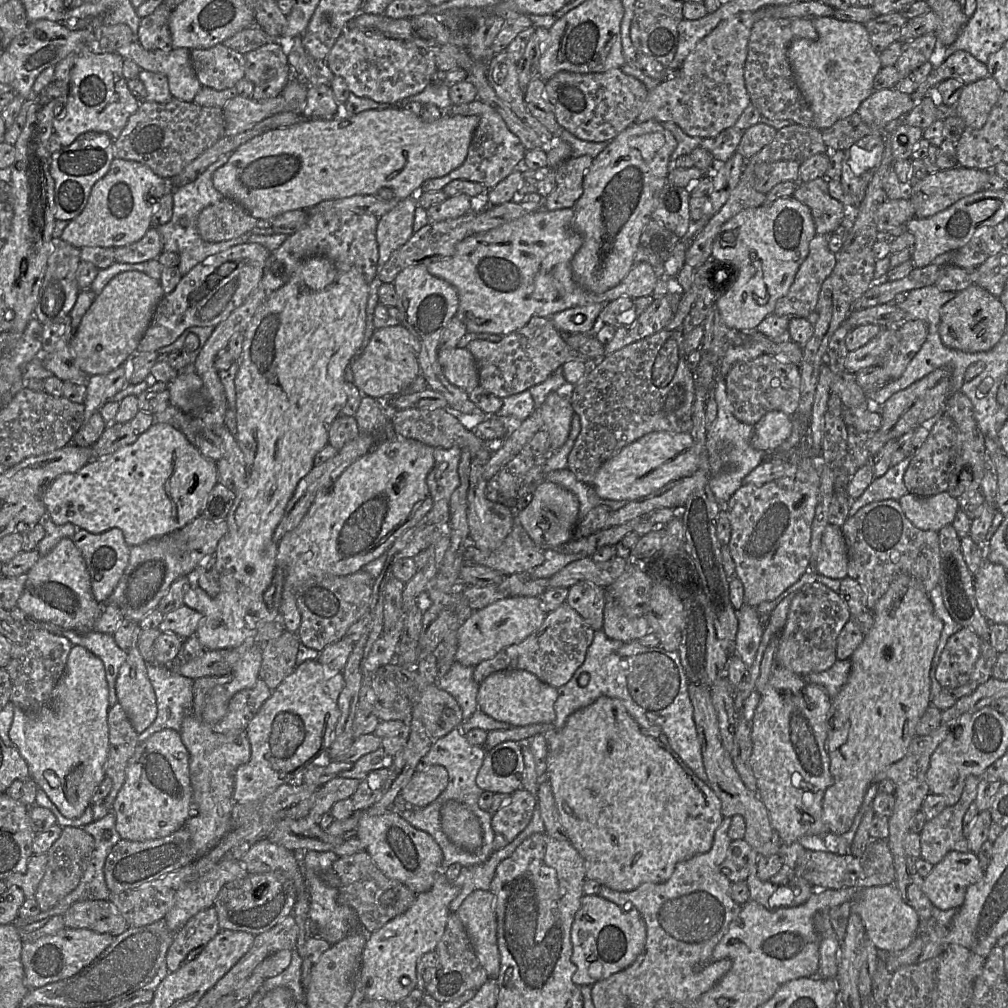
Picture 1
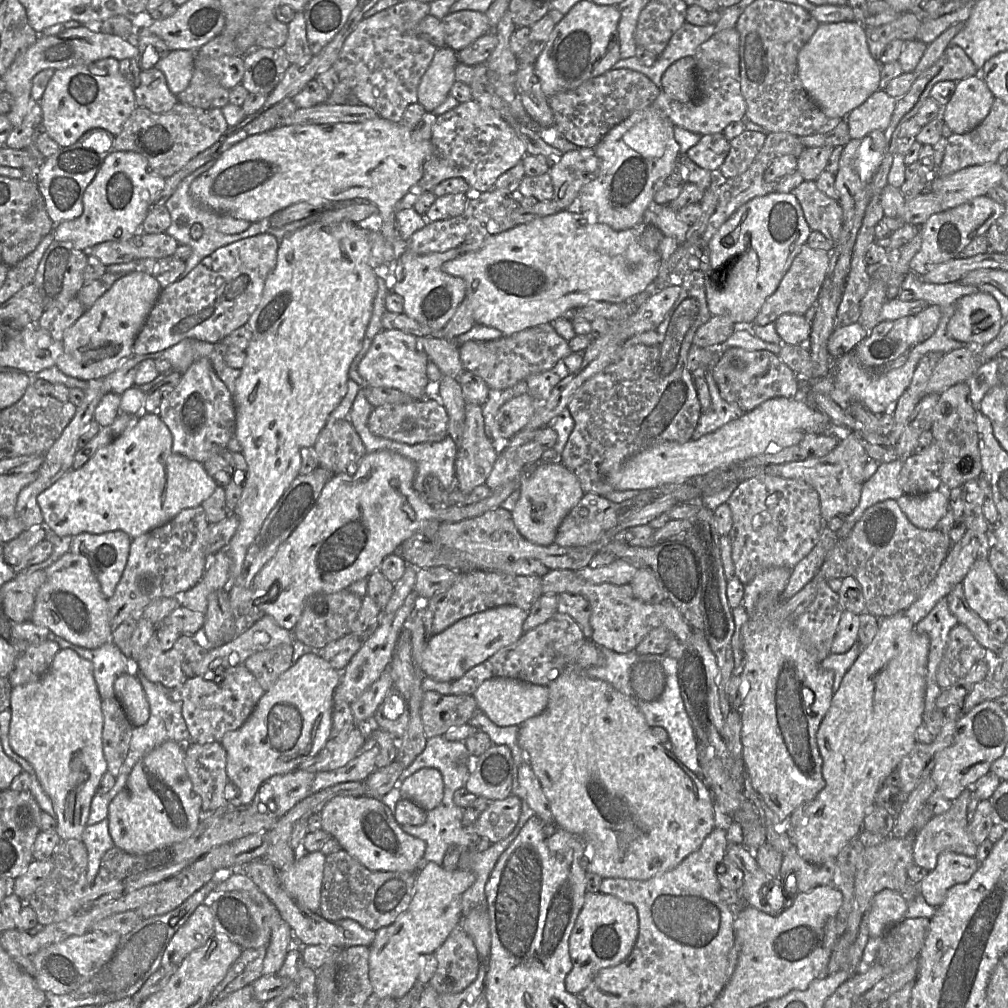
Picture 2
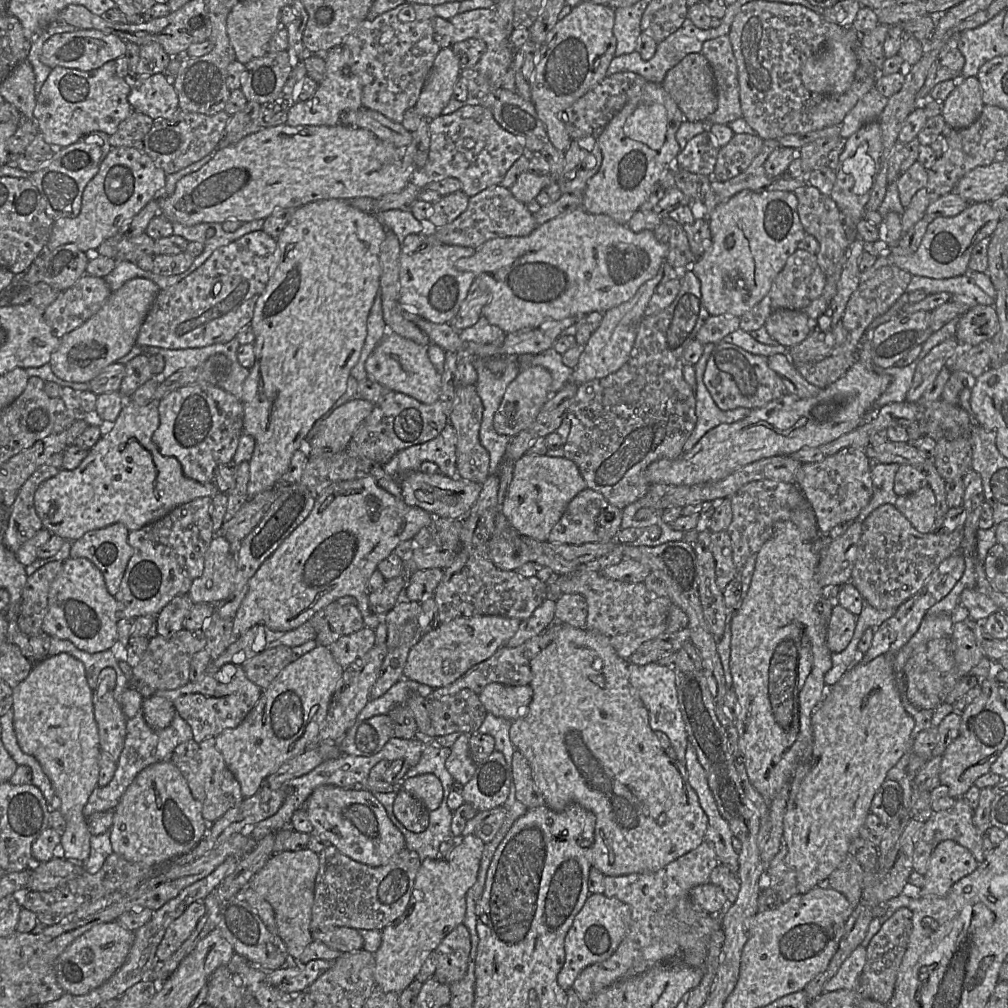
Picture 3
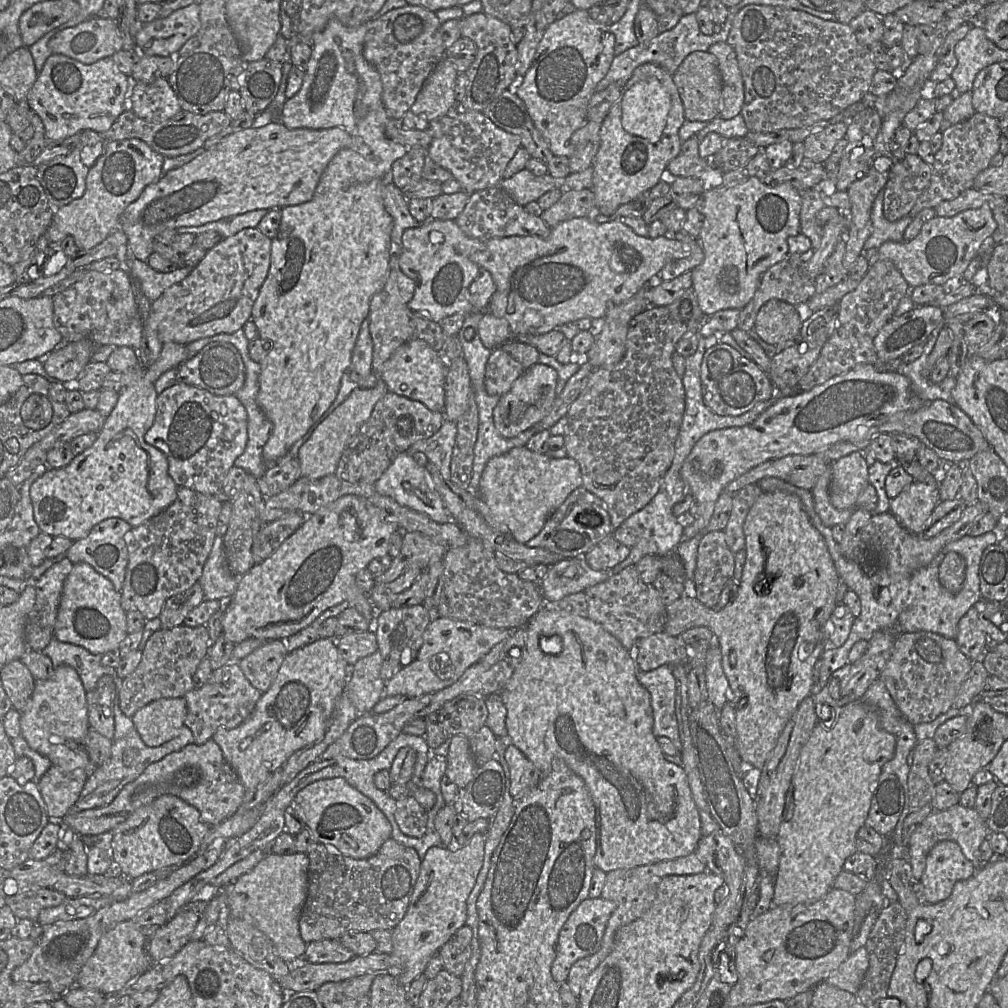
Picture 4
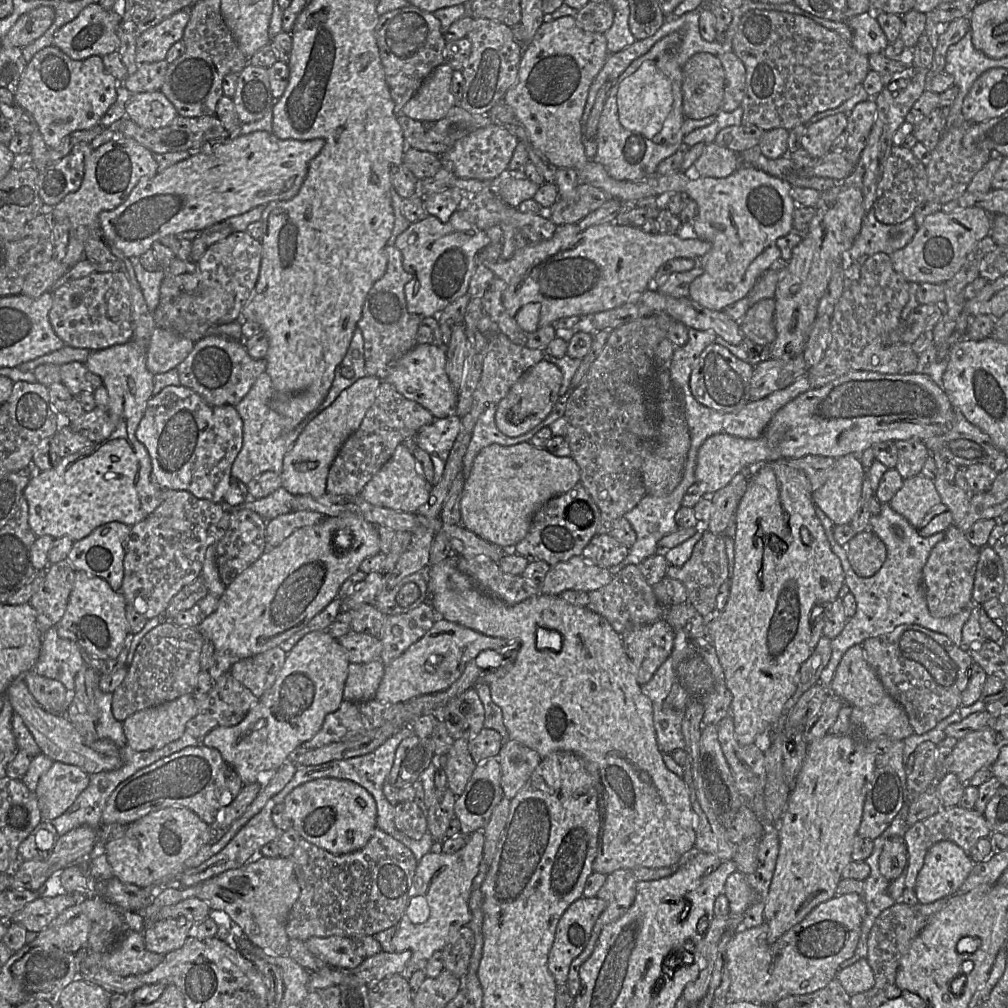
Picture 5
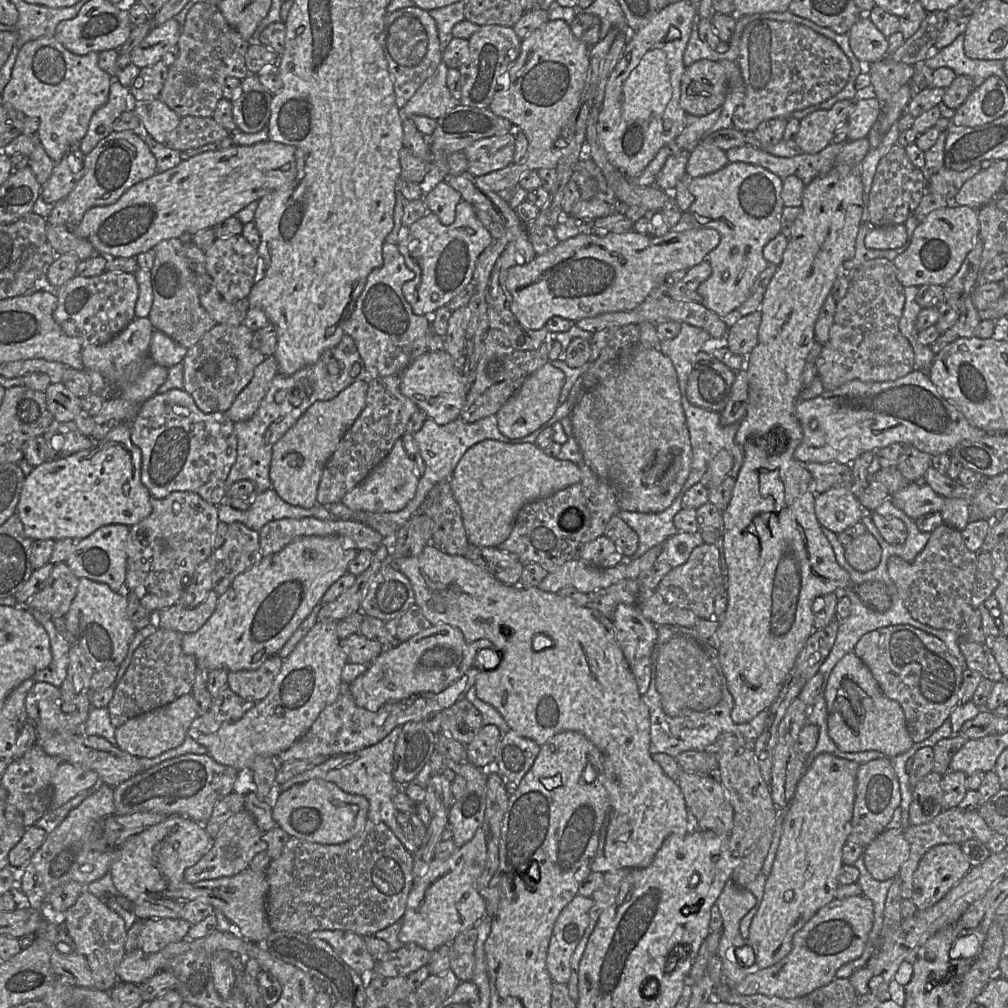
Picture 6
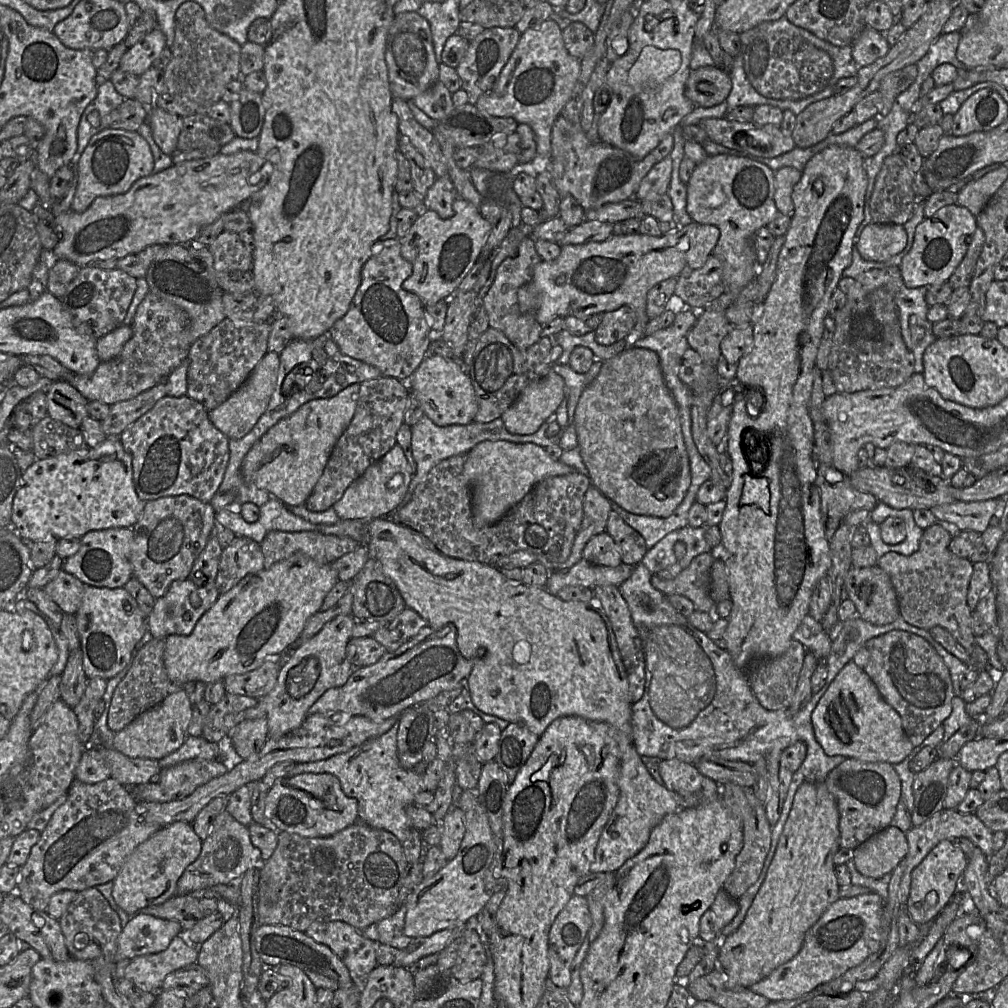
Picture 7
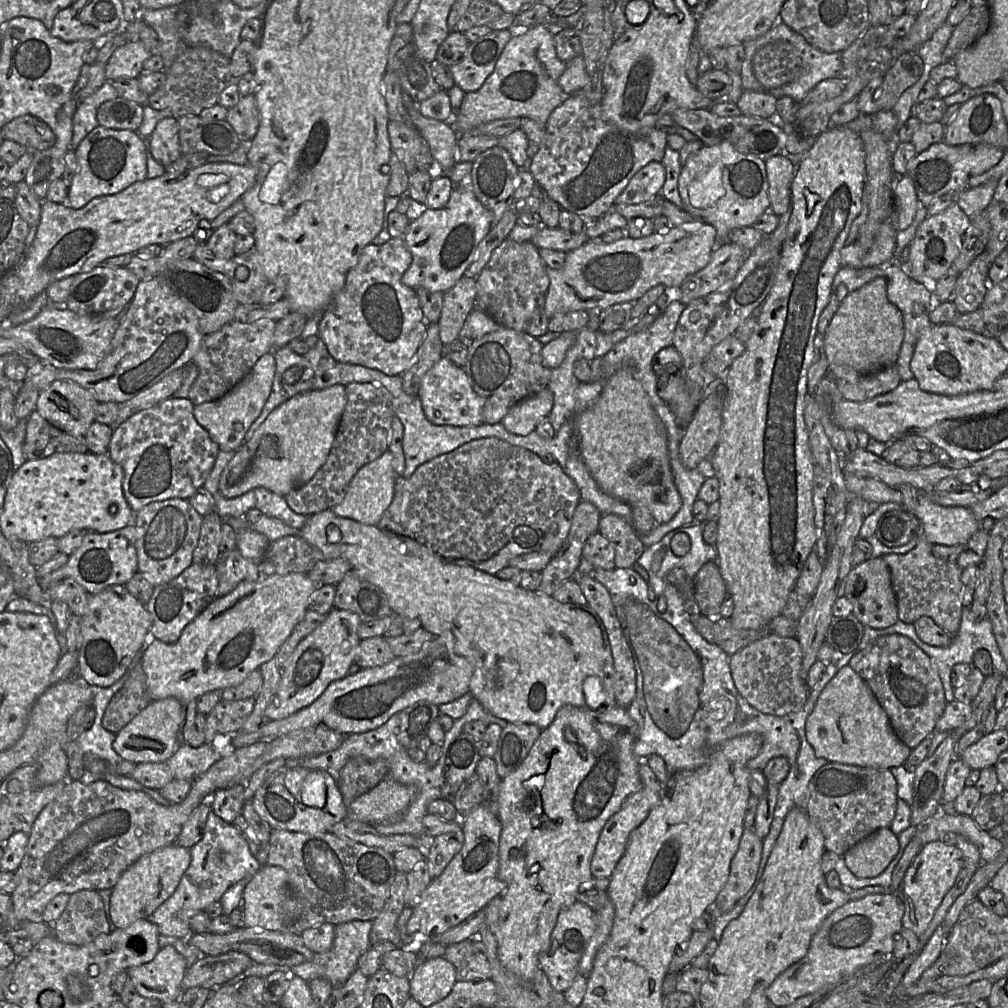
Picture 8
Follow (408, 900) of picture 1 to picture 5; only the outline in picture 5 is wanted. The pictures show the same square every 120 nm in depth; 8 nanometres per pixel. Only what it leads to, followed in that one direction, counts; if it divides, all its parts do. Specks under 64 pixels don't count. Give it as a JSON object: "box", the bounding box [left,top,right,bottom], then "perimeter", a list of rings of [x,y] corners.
{"box":[286,827,417,941],"perimeter":[[[378,827],[367,844],[355,852],[334,855],[302,838],[289,858],[294,862],[300,895],[289,912],[286,932],[290,939],[302,941],[307,941],[310,937],[373,936],[397,926],[405,912],[409,889],[417,867],[411,850]]]}

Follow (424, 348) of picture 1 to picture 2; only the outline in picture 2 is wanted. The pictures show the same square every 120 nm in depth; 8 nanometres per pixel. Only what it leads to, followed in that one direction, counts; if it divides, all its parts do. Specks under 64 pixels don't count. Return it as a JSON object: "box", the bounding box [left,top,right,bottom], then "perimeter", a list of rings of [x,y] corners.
{"box":[390,249,466,332],"perimeter":[[[407,249],[401,250],[390,273],[390,282],[391,290],[403,298],[403,313],[436,332],[444,329],[466,297],[466,283],[460,277],[443,272],[441,266],[460,255],[456,249],[427,255],[417,255]]]}

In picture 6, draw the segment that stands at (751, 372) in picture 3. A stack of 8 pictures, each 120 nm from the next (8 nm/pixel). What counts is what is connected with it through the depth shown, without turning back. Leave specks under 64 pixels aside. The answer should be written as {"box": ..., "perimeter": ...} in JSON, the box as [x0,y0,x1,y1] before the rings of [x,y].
{"box":[687,353,736,413],"perimeter":[[[697,353],[687,381],[687,398],[695,406],[720,413],[726,406],[736,372],[711,354]]]}

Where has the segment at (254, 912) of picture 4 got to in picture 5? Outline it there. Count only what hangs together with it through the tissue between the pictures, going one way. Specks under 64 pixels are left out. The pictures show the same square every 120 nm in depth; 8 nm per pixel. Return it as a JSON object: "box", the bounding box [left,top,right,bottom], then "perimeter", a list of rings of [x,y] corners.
{"box":[195,854,300,956],"perimeter":[[[259,854],[246,865],[225,871],[200,885],[195,897],[205,901],[212,910],[227,913],[254,945],[272,956],[289,956],[290,938],[286,932],[286,923],[289,912],[300,895],[291,858],[270,858]]]}

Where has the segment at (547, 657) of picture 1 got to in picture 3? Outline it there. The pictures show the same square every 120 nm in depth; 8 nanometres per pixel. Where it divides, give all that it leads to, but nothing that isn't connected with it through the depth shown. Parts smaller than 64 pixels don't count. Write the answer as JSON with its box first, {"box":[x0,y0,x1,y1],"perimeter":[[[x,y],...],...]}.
{"box":[428,620,564,700],"perimeter":[[[554,620],[554,623],[540,634],[530,638],[521,645],[516,647],[504,645],[500,647],[491,657],[470,668],[453,683],[438,689],[433,689],[428,698],[430,700],[437,700],[445,696],[456,694],[462,689],[470,689],[479,695],[484,687],[490,683],[501,683],[508,686],[529,685],[532,680],[530,668],[531,660],[557,637],[560,624],[564,624],[564,622]]]}

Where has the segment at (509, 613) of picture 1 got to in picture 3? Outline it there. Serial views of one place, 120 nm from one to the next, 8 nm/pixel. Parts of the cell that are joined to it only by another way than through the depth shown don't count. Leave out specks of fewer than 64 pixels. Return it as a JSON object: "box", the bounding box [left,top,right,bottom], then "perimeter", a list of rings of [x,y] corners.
{"box":[403,615,521,689],"perimeter":[[[498,615],[458,617],[440,623],[434,630],[422,634],[410,649],[403,669],[403,678],[427,685],[432,689],[447,686],[473,666],[491,657],[517,632],[521,620]]]}

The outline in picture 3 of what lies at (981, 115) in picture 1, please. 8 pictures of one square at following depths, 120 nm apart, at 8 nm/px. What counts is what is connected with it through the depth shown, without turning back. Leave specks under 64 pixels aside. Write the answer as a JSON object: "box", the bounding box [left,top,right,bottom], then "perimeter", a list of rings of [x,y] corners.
{"box":[942,76,984,129],"perimeter":[[[976,76],[960,79],[943,102],[942,117],[952,129],[970,126],[980,116],[984,107],[982,90]]]}

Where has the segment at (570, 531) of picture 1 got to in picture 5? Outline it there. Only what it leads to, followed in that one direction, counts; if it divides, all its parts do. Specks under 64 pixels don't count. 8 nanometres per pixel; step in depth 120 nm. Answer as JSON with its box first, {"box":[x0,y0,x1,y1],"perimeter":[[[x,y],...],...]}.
{"box":[460,442,580,550],"perimeter":[[[529,442],[513,446],[491,444],[477,454],[470,474],[464,481],[460,502],[461,525],[494,545],[512,550],[526,536],[534,514],[549,500],[568,492],[578,482],[580,468],[571,456],[556,457]]]}

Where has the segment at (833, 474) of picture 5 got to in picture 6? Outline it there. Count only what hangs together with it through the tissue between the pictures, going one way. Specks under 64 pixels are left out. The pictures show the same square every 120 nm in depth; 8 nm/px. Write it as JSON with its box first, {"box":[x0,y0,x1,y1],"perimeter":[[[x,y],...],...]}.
{"box":[815,486,865,534],"perimeter":[[[835,486],[815,496],[815,514],[820,525],[835,534],[860,522],[865,513],[850,486]]]}

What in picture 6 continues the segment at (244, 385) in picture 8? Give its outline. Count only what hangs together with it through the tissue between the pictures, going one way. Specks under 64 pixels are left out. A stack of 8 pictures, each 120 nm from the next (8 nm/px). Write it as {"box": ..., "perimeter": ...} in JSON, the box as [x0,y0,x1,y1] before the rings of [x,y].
{"box":[225,356,278,422],"perimeter":[[[274,356],[266,357],[254,371],[249,384],[240,392],[225,415],[233,422],[244,422],[252,418],[262,399],[267,394],[271,382],[278,373],[278,363]]]}

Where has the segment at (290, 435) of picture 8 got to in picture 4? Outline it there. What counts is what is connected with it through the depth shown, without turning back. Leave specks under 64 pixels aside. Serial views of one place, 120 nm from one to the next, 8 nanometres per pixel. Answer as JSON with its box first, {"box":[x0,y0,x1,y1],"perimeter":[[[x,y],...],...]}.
{"box":[297,378,389,479],"perimeter":[[[378,378],[373,388],[354,389],[349,396],[325,418],[314,430],[311,437],[300,447],[297,459],[301,476],[308,479],[320,479],[334,474],[345,448],[358,433],[360,427],[368,421],[375,404],[389,391],[385,382]]]}

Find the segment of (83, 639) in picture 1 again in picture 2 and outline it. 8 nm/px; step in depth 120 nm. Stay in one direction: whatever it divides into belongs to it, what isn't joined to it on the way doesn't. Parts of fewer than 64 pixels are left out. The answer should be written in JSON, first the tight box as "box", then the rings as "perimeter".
{"box":[48,631,128,700],"perimeter":[[[49,631],[48,640],[59,644],[60,649],[72,649],[93,664],[93,675],[102,700],[115,697],[114,682],[128,672],[127,657],[109,641],[96,649],[76,646]]]}

